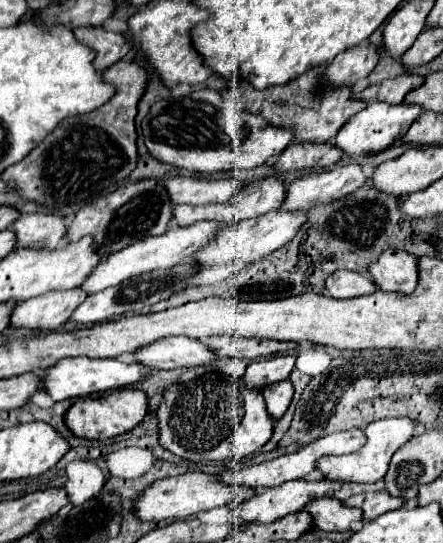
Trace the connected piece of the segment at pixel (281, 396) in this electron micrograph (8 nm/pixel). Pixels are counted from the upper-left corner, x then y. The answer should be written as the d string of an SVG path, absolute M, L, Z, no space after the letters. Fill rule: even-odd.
M283 380L283 382L277 382L277 384L265 386L265 388L261 390L261 394L263 394L263 398L265 398L269 416L271 416L273 420L279 420L279 418L287 412L289 404L291 404L291 400L293 400L293 386L291 386L289 380Z

